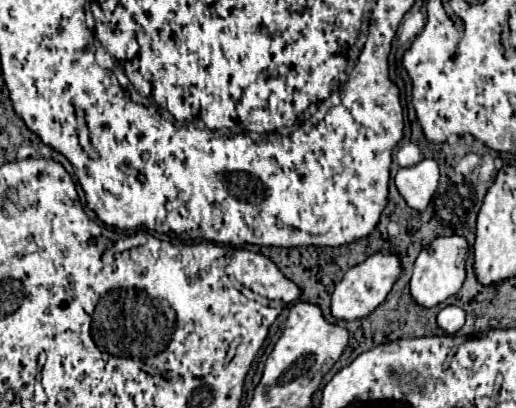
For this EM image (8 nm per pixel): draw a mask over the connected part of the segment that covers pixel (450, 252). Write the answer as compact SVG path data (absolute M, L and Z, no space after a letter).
M460 235L452 237L438 237L428 247L420 251L414 263L412 279L410 279L410 295L420 307L436 307L444 303L448 297L458 293L466 279L466 255L468 243Z

